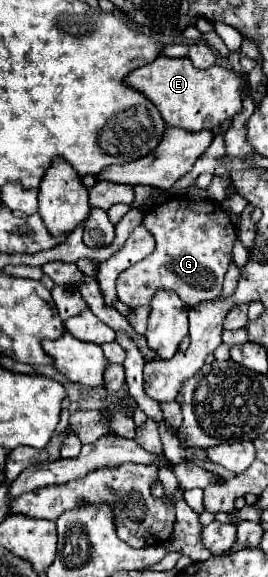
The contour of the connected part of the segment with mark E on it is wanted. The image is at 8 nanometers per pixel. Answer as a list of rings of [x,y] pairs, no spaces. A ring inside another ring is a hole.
[[[159,57],[153,63],[147,63],[135,71],[131,71],[127,75],[127,83],[131,87],[135,87],[137,91],[145,91],[145,95],[159,105],[159,111],[163,115],[163,119],[167,121],[169,127],[181,127],[185,131],[213,131],[219,129],[225,121],[231,121],[237,113],[243,111],[243,95],[249,89],[247,81],[243,79],[241,73],[233,71],[233,69],[225,69],[219,65],[213,65],[209,69],[197,69],[189,57],[183,59],[171,59],[171,57]]]

